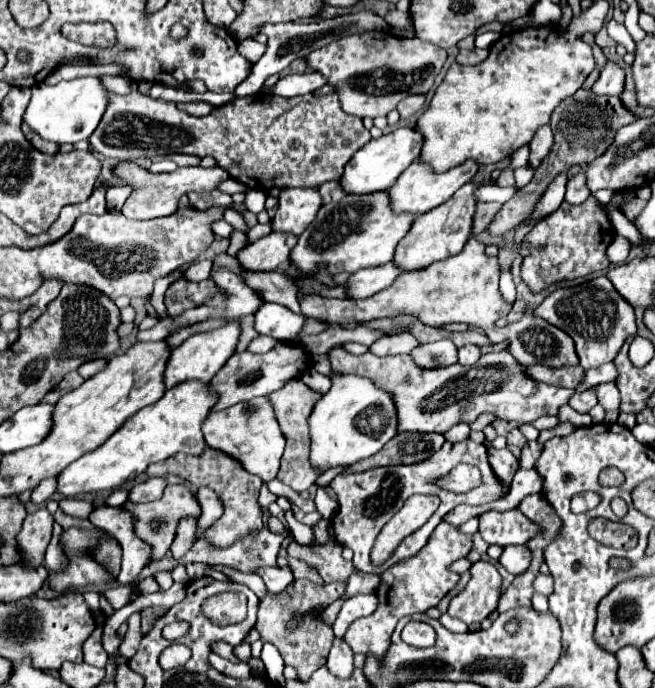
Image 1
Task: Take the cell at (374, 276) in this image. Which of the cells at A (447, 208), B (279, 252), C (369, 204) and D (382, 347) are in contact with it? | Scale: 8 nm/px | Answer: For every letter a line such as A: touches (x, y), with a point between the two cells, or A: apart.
A: touches (398, 265)
B: apart
C: touches (371, 266)
D: apart

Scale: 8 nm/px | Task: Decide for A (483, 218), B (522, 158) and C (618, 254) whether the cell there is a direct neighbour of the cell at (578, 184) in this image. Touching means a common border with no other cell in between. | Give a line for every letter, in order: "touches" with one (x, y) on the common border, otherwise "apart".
A: apart
B: apart
C: apart

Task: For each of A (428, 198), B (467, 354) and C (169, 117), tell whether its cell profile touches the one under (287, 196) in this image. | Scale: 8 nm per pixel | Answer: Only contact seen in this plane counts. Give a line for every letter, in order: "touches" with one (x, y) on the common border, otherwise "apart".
A: apart
B: apart
C: touches (301, 187)

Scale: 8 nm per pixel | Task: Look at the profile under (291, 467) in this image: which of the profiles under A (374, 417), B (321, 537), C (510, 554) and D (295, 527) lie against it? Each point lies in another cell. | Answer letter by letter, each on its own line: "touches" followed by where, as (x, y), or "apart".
A: touches (310, 437)
B: apart
C: apart
D: apart

